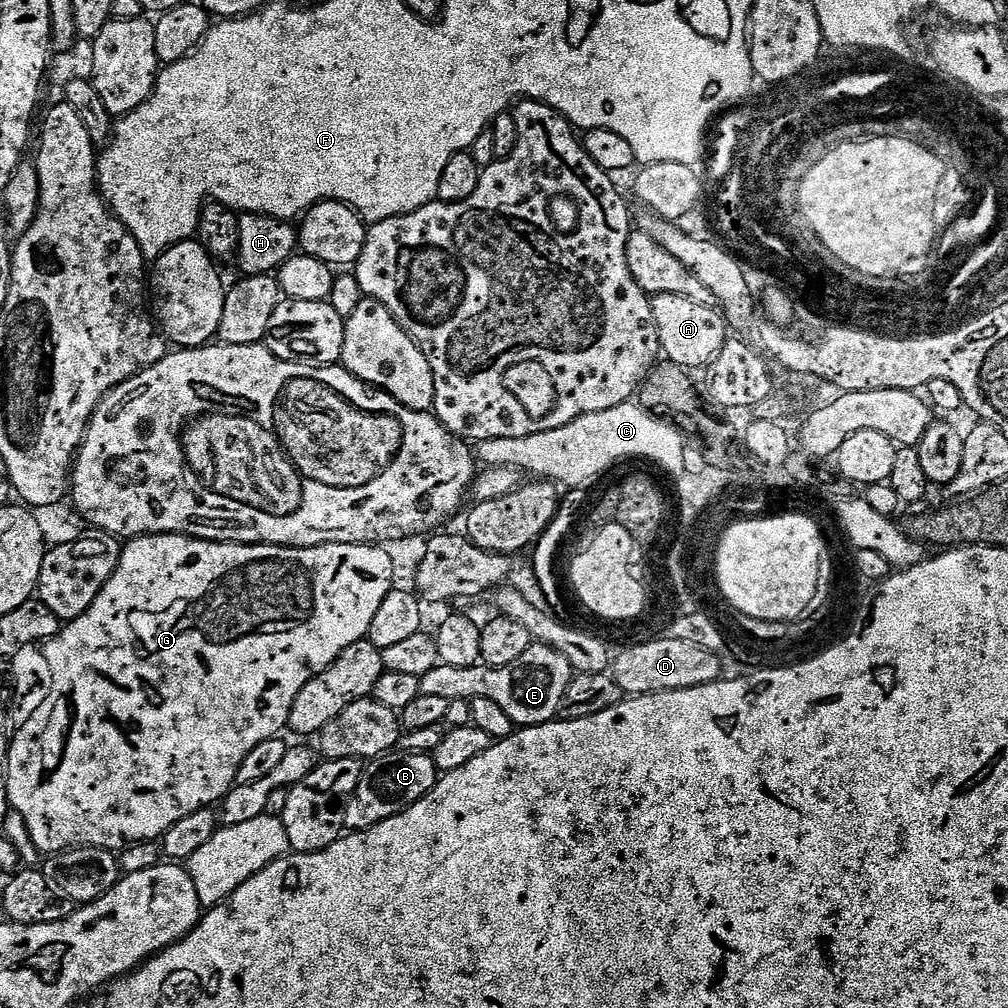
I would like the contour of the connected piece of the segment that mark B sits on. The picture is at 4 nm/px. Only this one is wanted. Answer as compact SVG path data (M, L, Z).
M393 750L385 755L367 761L361 767L358 786L344 807L344 826L348 832L361 832L386 822L399 812L406 812L414 802L418 802L430 790L434 790L438 779L436 764L431 755L423 752L402 752Z

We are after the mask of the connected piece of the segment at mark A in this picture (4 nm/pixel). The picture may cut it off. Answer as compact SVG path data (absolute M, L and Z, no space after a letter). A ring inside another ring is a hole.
M662 294L651 301L661 353L671 363L689 370L707 367L728 339L727 321L723 313L713 305L692 302L681 295Z

